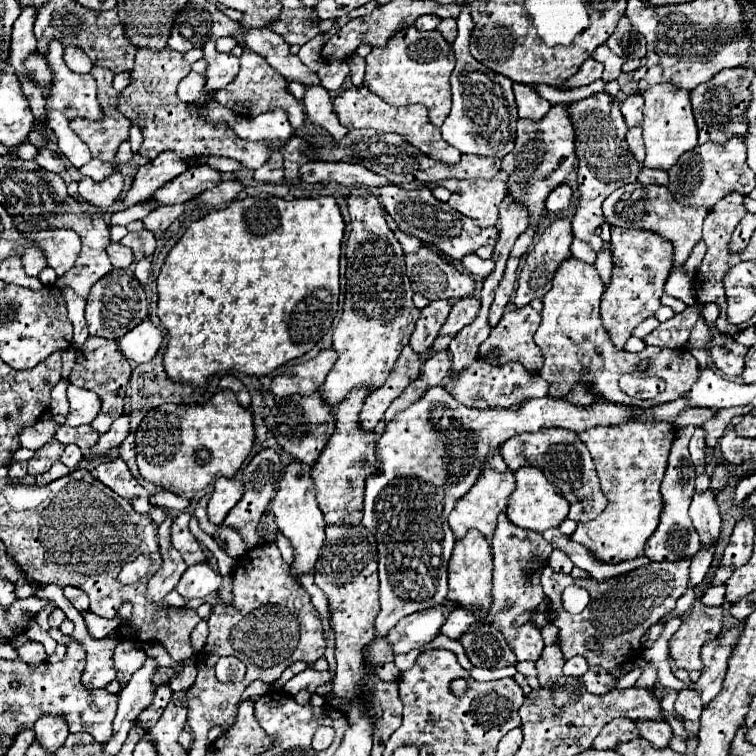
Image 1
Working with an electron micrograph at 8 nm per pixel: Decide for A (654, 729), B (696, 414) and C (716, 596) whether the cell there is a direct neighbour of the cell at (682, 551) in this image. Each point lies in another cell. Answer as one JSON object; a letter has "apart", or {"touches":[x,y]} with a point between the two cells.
{"A":"apart","B":{"touches":[685,426]},"C":"apart"}

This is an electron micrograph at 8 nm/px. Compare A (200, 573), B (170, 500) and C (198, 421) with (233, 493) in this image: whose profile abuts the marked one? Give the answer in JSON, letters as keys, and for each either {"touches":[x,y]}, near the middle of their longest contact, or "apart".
{"A":"apart","B":"apart","C":{"touches":[217,480]}}

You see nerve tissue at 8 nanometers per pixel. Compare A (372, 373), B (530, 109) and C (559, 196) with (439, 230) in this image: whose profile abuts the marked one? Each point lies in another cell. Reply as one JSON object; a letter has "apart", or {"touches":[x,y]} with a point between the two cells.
{"A":{"touches":[377,199]},"B":"apart","C":"apart"}

